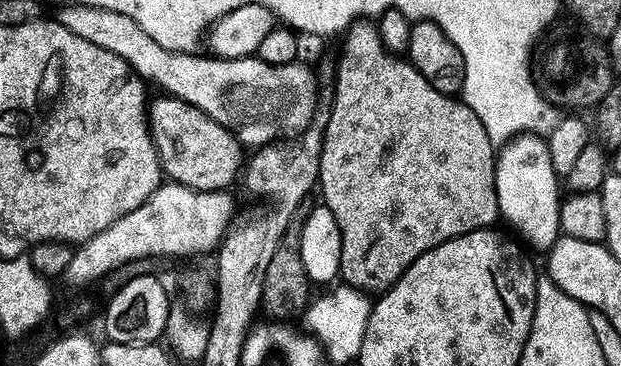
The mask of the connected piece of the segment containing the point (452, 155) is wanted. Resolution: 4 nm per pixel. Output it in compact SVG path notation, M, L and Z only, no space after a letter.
M358 18L356 21L349 24L347 30L344 32L343 38L345 38L345 48L341 51L341 60L336 60L335 63L335 80L337 84L333 87L333 108L327 111L329 121L325 126L325 140L323 141L323 153L321 154L321 160L319 161L319 177L317 178L319 184L319 192L323 198L323 205L327 209L331 209L331 213L335 217L335 221L339 225L339 233L341 234L341 270L339 272L340 278L344 280L346 284L352 287L360 289L360 291L366 293L384 293L389 290L390 287L396 283L397 279L408 267L413 264L424 251L430 251L432 247L438 247L441 243L447 239L453 239L456 235L466 235L472 231L480 231L482 229L489 229L494 226L493 222L498 222L499 212L497 210L497 190L495 189L495 173L493 172L495 166L495 144L489 139L487 135L487 129L483 127L483 122L479 117L462 102L460 98L452 97L449 95L443 95L439 93L437 89L429 84L427 77L423 77L420 71L413 66L412 62L408 58L402 57L400 54L393 54L384 47L384 43L381 40L378 28L374 26L368 18Z

